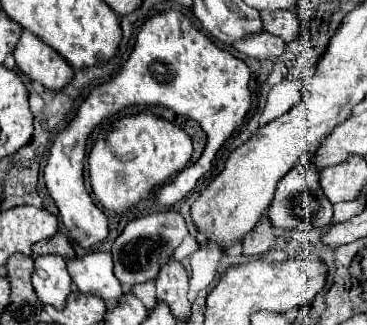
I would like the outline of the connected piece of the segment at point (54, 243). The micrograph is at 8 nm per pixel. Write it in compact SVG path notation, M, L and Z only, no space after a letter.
M61 231L55 233L51 239L45 239L45 241L39 241L39 243L33 245L33 257L39 257L43 253L45 255L55 253L55 255L61 255L61 257L75 257L71 241Z

